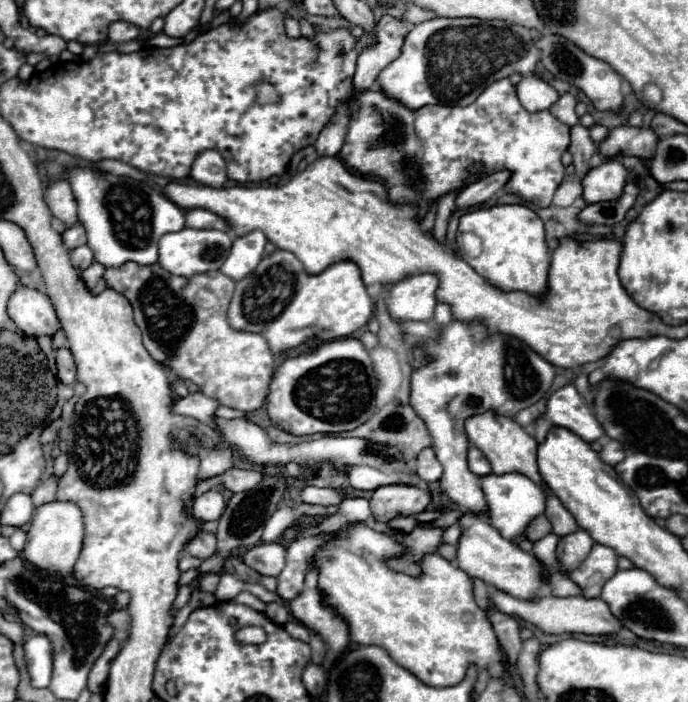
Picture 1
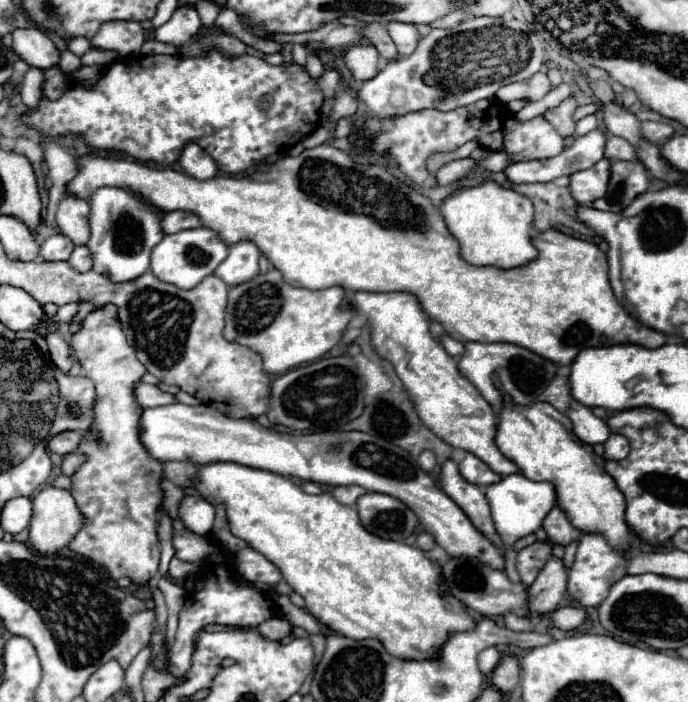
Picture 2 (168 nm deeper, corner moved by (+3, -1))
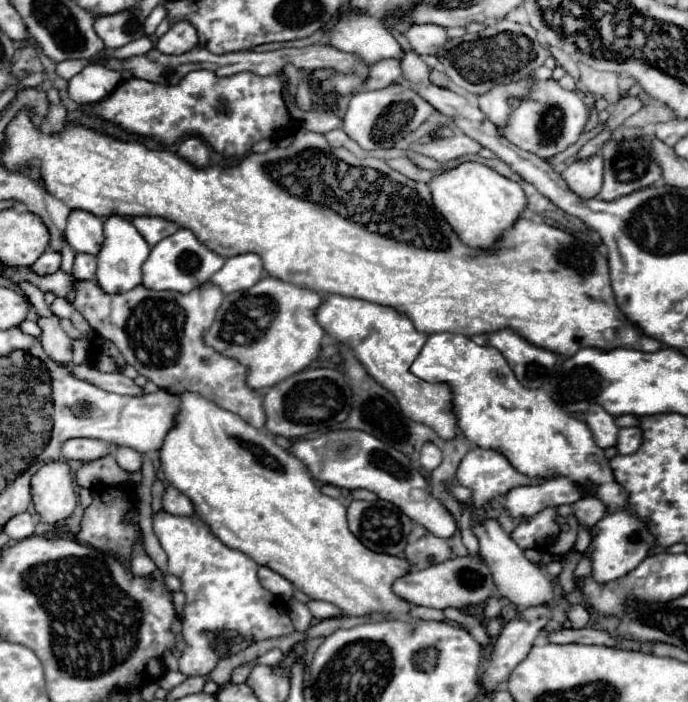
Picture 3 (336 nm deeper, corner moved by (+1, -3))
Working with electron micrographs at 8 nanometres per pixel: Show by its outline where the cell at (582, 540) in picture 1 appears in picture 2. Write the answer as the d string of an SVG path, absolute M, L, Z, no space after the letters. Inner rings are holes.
M551 558L527 590L527 606L533 614L545 616L553 612L567 590L567 568L561 560Z

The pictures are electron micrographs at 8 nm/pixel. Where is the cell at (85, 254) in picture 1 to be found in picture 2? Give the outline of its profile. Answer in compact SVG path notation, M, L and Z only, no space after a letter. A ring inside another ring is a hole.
M77 246L67 262L69 262L69 266L71 266L73 270L77 270L77 272L87 272L87 270L91 270L91 264L93 264L91 252L89 252L85 246Z

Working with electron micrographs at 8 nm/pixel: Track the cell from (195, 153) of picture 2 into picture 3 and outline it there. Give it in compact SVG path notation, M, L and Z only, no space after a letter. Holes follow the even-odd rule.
M189 136L189 138L181 140L177 154L179 154L181 158L185 158L187 162L191 162L193 166L197 166L197 168L209 166L209 148L207 148L207 144L205 144L201 138L197 138L197 136Z

